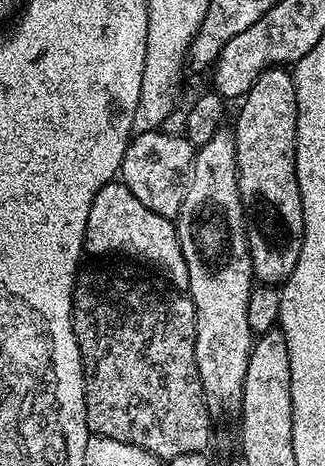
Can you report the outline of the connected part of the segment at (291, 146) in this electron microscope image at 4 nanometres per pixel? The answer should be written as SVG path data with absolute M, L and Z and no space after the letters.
M284 67L265 69L252 84L250 91L244 94L239 105L240 114L236 117L236 125L234 124L236 174L240 198L252 224L248 231L248 254L252 260L252 275L257 282L279 286L287 281L294 271L294 263L298 263L304 238L302 199L296 178L296 92L291 72Z

